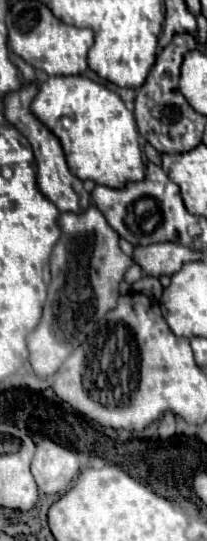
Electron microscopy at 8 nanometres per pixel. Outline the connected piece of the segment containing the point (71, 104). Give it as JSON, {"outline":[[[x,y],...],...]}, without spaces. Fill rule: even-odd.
{"outline":[[[83,75],[47,77],[39,85],[31,111],[61,139],[67,165],[81,181],[91,179],[97,185],[121,189],[129,181],[141,181],[145,177],[135,117],[121,97],[105,85]]]}

